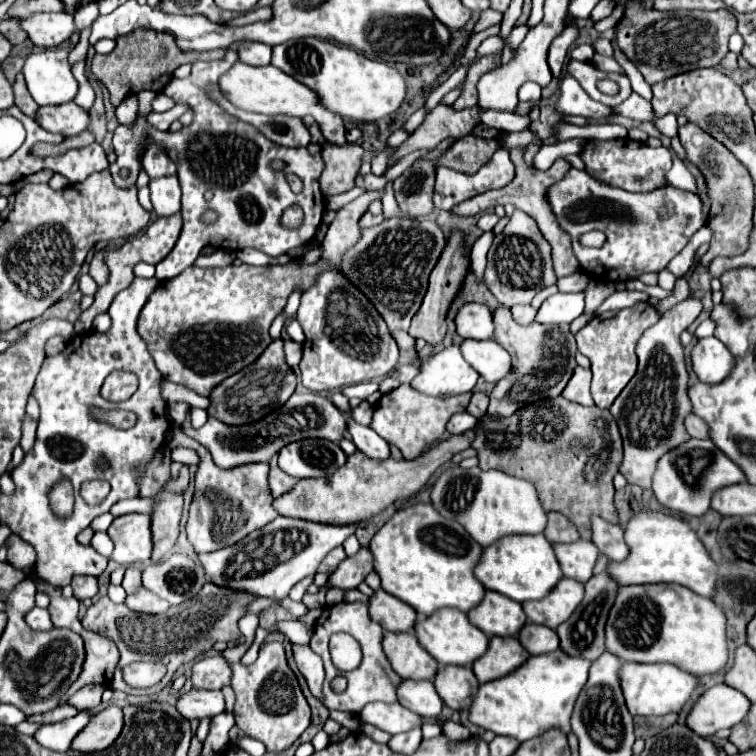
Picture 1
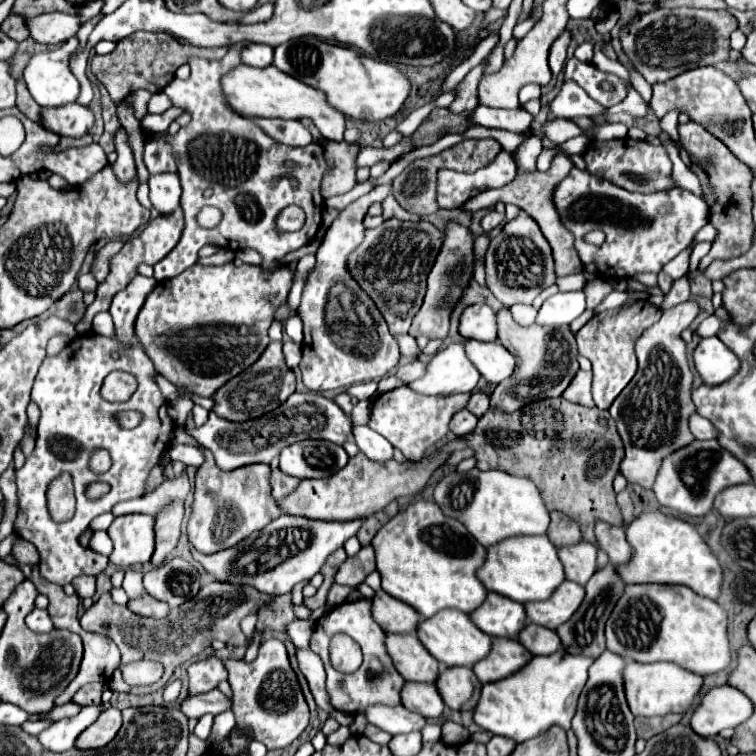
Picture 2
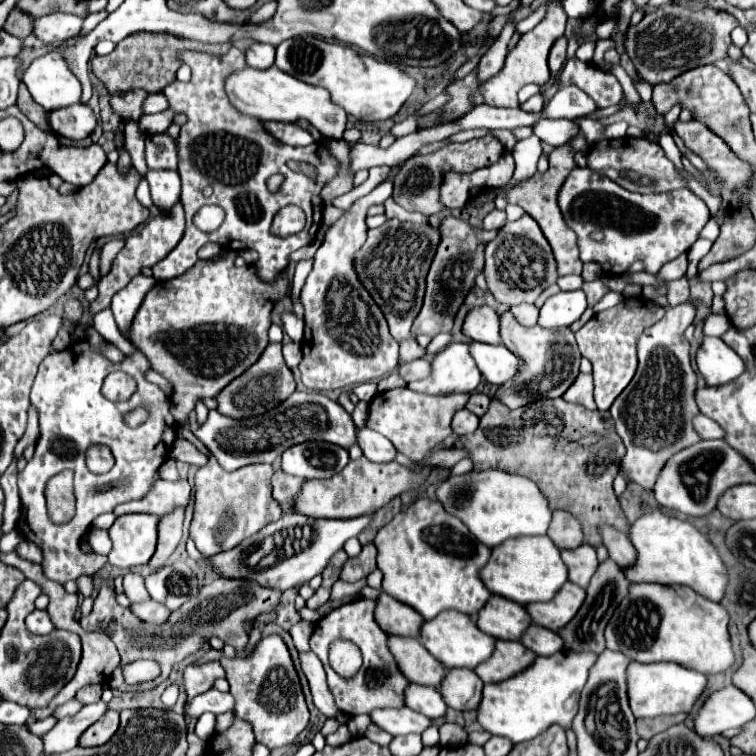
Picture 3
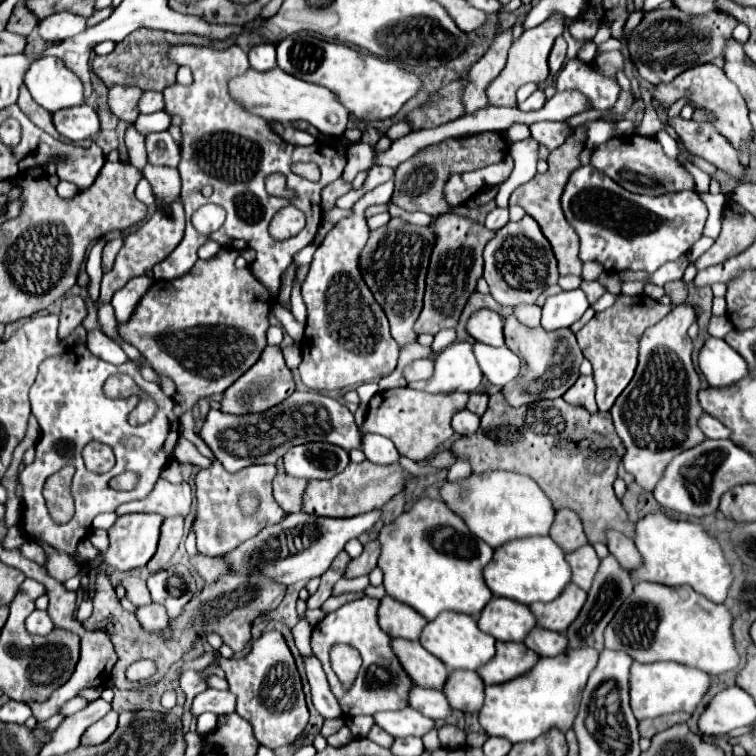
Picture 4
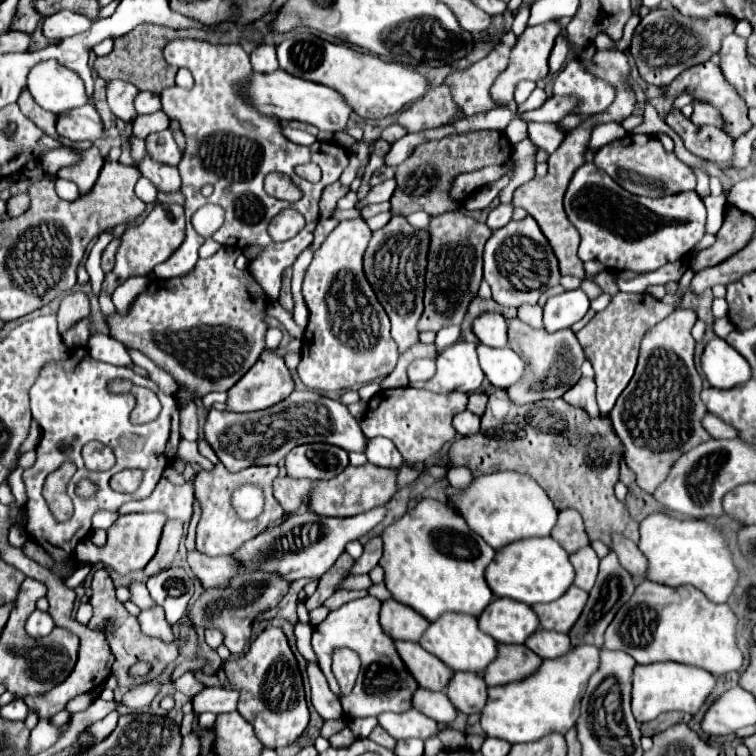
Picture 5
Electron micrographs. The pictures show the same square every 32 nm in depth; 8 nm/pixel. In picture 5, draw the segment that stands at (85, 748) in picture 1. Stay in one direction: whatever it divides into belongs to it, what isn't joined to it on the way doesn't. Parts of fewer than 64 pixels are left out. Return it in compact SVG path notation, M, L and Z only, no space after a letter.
M110 712L106 718L94 722L88 728L88 732L92 732L92 736L96 736L96 744L98 744L98 742L102 742L104 738L110 736L110 732L116 728L116 724L118 724L118 712Z

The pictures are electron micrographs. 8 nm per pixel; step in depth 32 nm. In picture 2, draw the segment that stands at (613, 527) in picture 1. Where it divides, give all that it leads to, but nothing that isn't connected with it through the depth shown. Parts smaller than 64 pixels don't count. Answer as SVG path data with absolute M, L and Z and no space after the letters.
M596 520L594 536L596 536L596 546L608 554L612 564L624 564L630 560L632 548L628 546L624 530L620 526Z

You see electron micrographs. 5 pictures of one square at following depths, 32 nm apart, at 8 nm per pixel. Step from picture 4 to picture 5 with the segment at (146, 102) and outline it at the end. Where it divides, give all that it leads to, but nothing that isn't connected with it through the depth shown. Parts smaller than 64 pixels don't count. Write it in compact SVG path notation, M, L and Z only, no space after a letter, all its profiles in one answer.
M140 92L136 98L136 112L138 114L152 114L158 112L162 108L160 102L160 94L152 94L152 92Z

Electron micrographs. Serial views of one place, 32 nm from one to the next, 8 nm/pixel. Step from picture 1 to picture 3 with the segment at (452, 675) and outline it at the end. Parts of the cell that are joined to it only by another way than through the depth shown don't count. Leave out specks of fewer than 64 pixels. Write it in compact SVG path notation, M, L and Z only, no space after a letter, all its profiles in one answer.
M452 668L440 682L440 694L454 710L476 710L482 700L482 686L474 670Z

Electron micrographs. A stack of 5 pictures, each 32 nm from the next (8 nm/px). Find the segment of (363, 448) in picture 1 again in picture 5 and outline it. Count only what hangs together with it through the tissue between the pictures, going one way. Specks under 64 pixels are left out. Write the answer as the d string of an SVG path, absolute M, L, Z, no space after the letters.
M368 438L364 454L366 454L368 462L372 462L376 466L384 466L384 468L402 466L402 456L388 438Z

